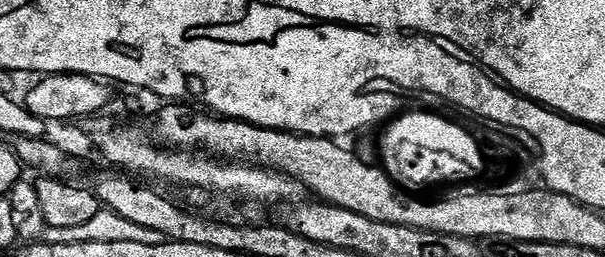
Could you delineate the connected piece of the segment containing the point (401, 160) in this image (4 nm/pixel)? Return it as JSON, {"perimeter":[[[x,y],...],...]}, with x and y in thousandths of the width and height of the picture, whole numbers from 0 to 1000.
{"perimeter":[[[684,440],[684,455],[669,455],[666,475],[651,475],[641,506],[641,545],[630,556],[625,595],[631,661],[663,735],[707,728],[719,696],[757,700],[762,673],[777,685],[793,665],[793,611],[780,545],[750,498],[744,467],[706,451],[704,440]]]}

